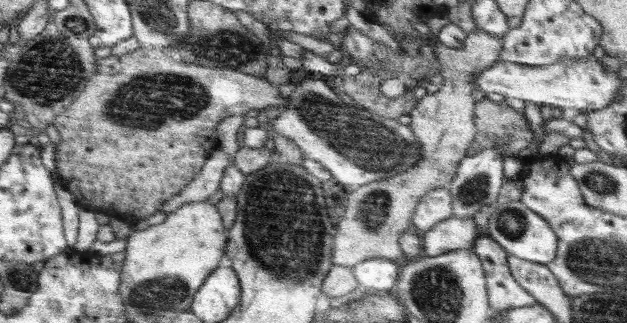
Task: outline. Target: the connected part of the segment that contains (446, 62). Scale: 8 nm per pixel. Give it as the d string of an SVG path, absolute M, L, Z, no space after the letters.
M475 30L470 34L466 34L463 45L458 48L451 48L443 45L436 39L432 39L434 55L438 57L442 65L442 73L444 82L440 85L439 90L435 94L427 94L418 100L415 109L408 114L411 118L409 128L417 137L417 144L421 146L421 161L413 167L407 169L400 176L388 177L360 187L354 187L355 191L351 191L351 195L347 197L347 210L345 215L337 218L337 239L333 241L333 260L337 266L350 267L361 264L373 257L381 257L389 260L406 259L404 250L400 248L400 236L407 231L413 230L412 220L416 213L417 204L427 192L437 190L437 187L447 187L453 178L457 176L457 166L461 160L467 156L467 149L473 143L477 129L473 123L473 107L475 99L471 96L474 89L474 79L484 69L490 68L500 58L502 50L502 38L493 34L484 32L483 30Z

